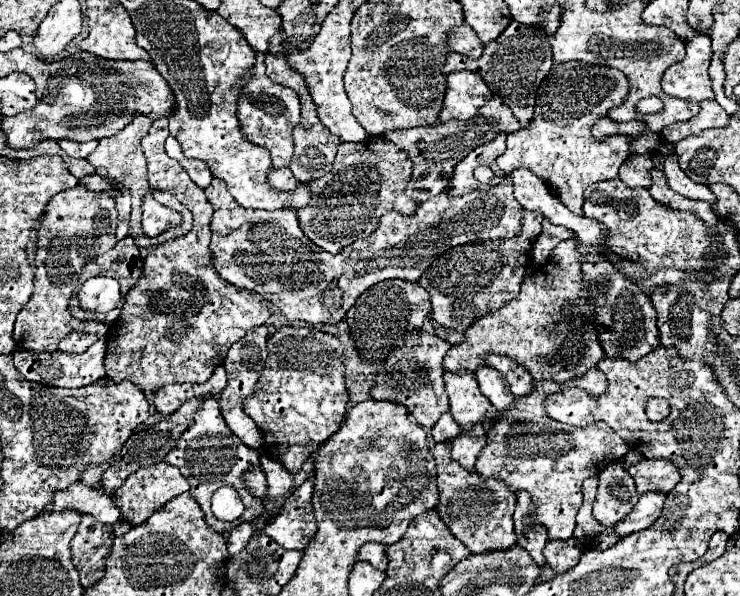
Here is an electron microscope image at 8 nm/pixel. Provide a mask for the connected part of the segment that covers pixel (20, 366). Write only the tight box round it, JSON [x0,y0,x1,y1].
[14,341,106,387]

